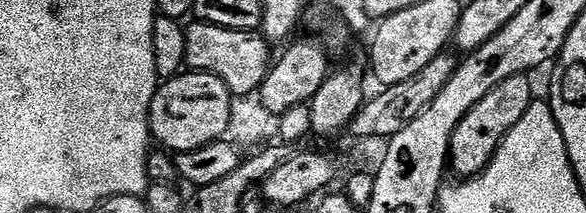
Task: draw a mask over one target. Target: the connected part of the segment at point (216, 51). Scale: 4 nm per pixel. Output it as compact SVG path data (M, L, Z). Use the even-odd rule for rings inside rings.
M193 21L185 29L186 56L184 61L189 71L198 74L218 76L226 84L229 92L242 98L255 95L267 78L269 67L274 61L269 41L260 32L254 30L231 30L221 26L212 26L209 22Z

